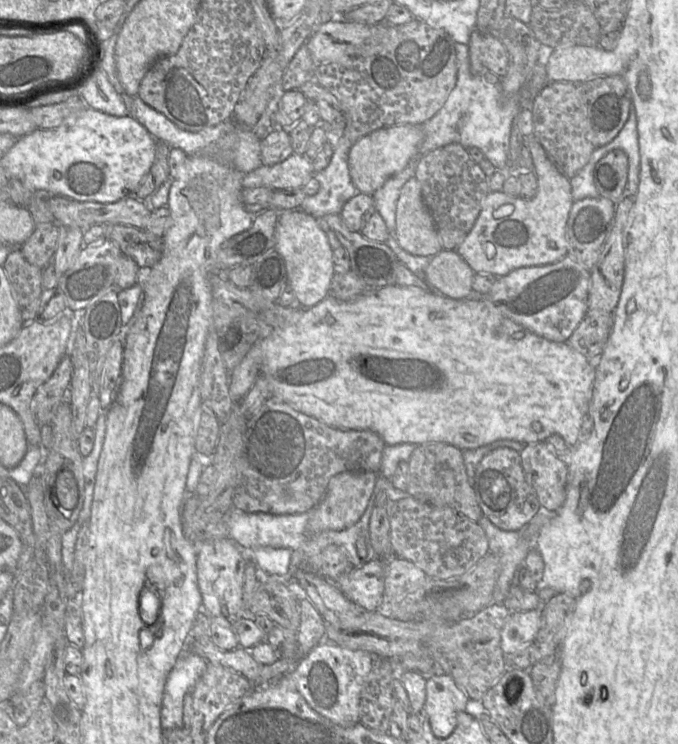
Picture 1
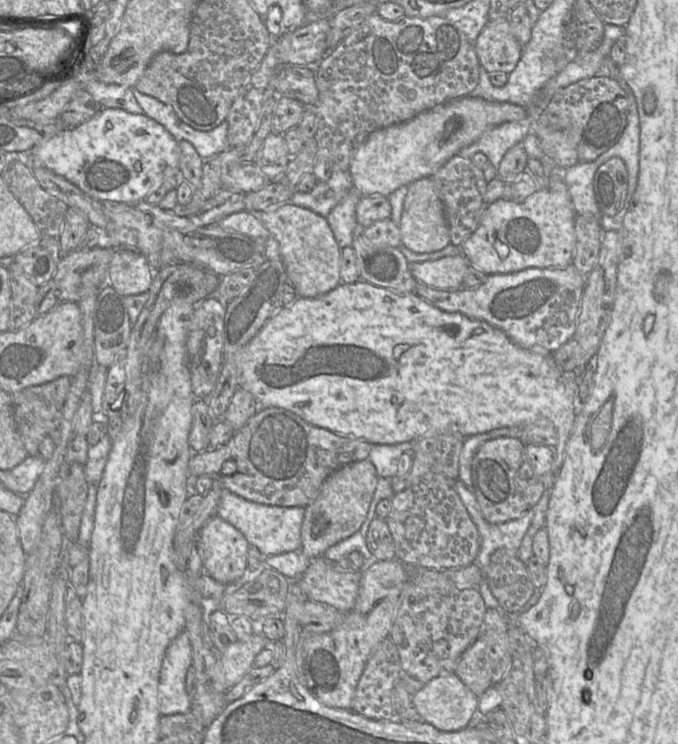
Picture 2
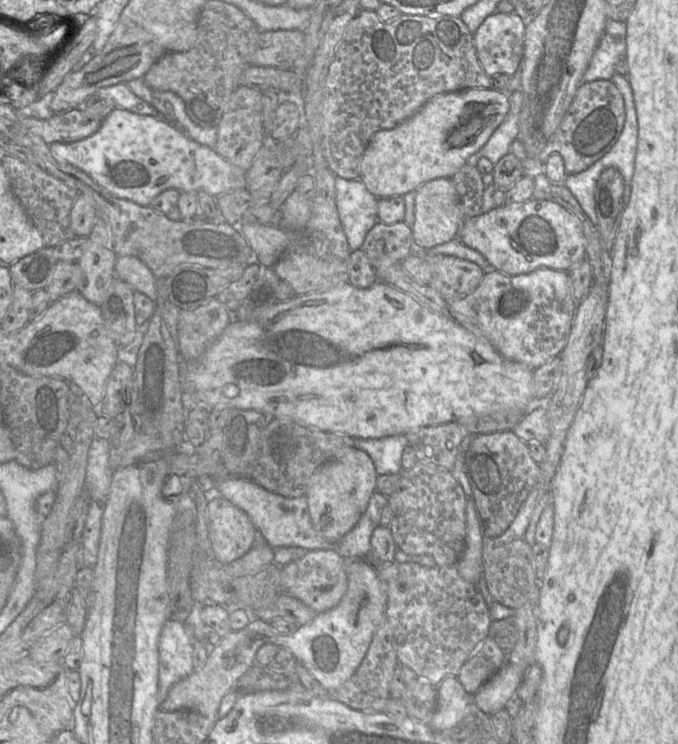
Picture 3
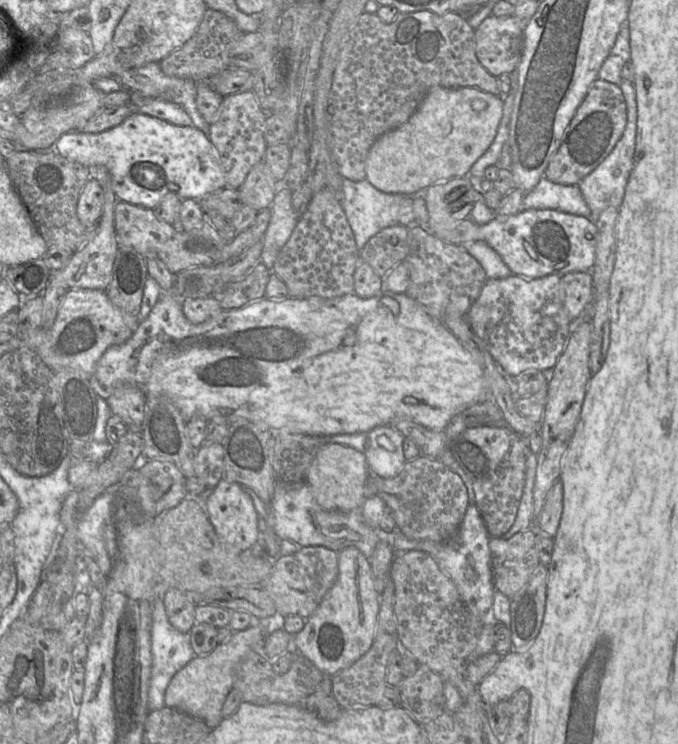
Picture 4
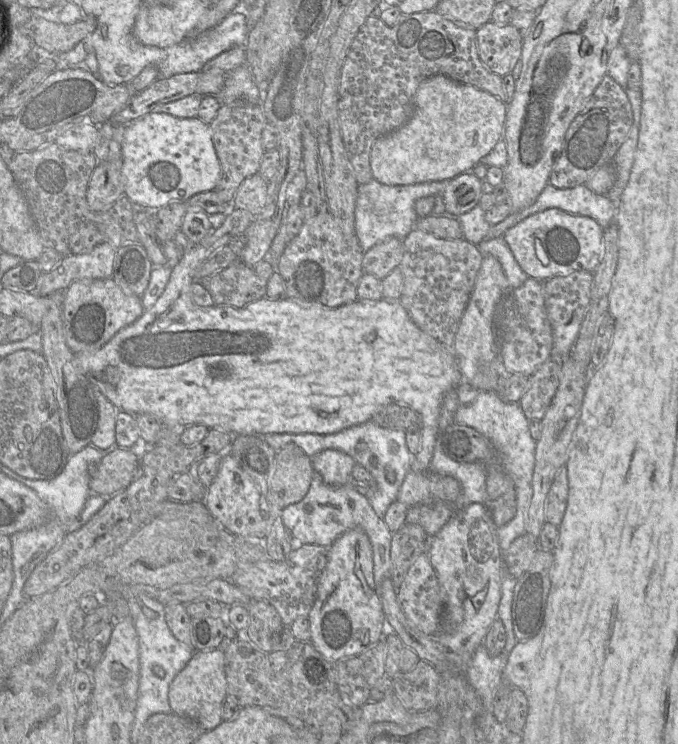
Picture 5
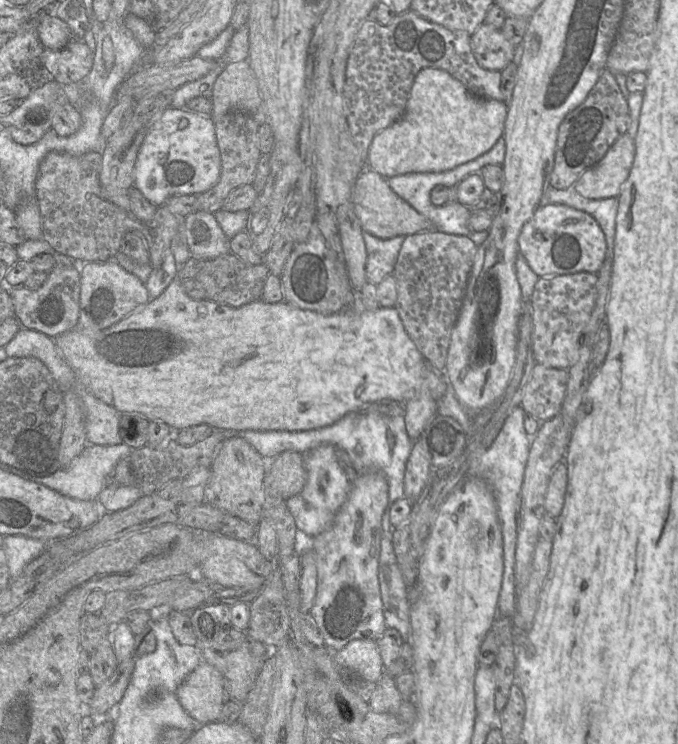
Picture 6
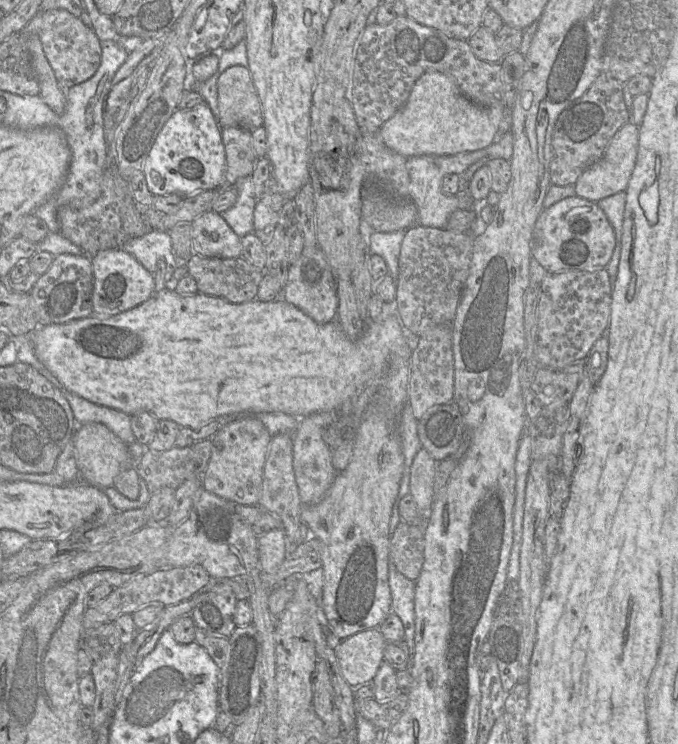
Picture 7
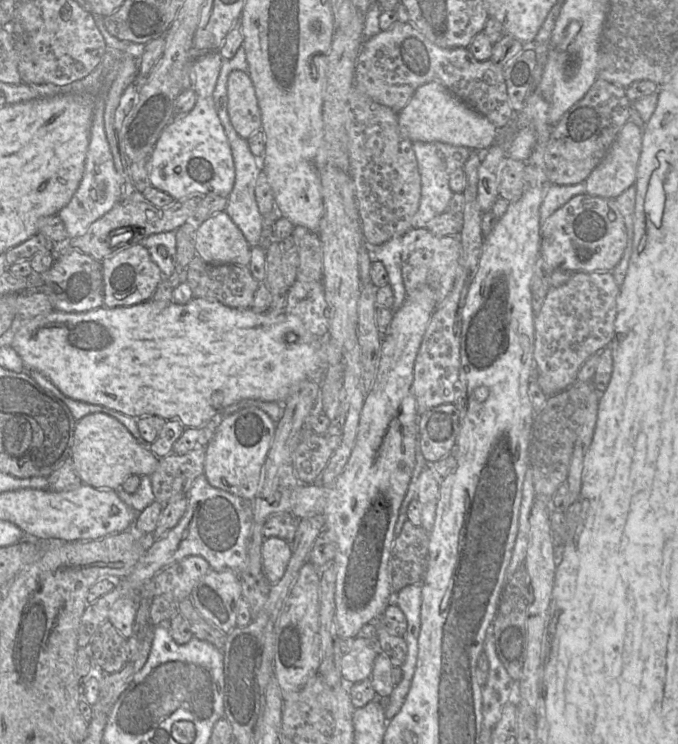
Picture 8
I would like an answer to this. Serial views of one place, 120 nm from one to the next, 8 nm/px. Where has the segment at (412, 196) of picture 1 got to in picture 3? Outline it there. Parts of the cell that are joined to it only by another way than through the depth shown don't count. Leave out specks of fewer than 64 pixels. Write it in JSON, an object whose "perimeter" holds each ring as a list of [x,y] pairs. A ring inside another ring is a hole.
{"perimeter":[[[450,178],[430,180],[415,191],[415,221],[411,230],[416,249],[431,249],[458,238],[463,222],[460,196]]]}

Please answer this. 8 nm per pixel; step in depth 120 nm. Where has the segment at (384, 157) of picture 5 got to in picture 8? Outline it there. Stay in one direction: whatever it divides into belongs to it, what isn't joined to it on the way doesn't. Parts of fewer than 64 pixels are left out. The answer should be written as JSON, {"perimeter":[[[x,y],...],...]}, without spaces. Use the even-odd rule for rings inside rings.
{"perimeter":[[[438,82],[421,85],[407,105],[398,113],[398,125],[403,136],[412,142],[442,142],[484,152],[496,140],[498,129],[449,89]]]}

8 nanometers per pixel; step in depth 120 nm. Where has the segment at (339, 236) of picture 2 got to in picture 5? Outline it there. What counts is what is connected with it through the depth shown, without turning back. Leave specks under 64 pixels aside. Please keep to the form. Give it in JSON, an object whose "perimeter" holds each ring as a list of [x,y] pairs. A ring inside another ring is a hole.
{"perimeter":[[[372,179],[365,184],[359,184],[355,204],[355,230],[361,249],[365,252],[389,237],[403,240],[416,228],[416,223],[420,218],[415,211],[416,201],[427,196],[443,194],[449,181],[431,181],[412,185],[385,185]]]}

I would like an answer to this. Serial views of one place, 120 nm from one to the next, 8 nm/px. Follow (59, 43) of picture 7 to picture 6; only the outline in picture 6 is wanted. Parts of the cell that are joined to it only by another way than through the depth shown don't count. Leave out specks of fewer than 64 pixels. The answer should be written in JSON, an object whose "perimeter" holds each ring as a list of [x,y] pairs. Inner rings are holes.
{"perimeter":[[[71,41],[60,50],[45,49],[43,65],[47,75],[60,84],[83,81],[90,73],[94,52],[84,41]]]}

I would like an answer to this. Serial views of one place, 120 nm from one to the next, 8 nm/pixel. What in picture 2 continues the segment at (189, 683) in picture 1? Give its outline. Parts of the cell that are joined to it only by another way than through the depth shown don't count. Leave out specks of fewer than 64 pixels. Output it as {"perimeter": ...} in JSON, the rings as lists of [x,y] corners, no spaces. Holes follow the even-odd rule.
{"perimeter":[[[184,629],[170,643],[160,671],[158,703],[161,715],[183,714],[190,711],[191,701],[186,692],[186,676],[192,666],[192,646]]]}

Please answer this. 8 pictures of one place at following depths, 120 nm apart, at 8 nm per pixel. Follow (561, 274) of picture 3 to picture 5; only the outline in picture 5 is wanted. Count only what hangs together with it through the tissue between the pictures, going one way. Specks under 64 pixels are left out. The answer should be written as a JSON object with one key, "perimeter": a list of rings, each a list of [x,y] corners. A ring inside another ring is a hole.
{"perimeter":[[[529,277],[521,286],[508,289],[497,305],[494,328],[499,357],[503,362],[506,374],[517,373],[530,376],[541,364],[552,358],[552,328],[545,308],[543,287],[544,281]]]}

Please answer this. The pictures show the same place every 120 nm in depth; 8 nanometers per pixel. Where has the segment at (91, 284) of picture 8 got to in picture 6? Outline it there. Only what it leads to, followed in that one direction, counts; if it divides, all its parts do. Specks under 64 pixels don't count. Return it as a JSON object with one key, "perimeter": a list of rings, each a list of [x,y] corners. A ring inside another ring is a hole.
{"perimeter":[[[54,266],[44,283],[36,288],[14,286],[10,290],[15,317],[21,327],[55,338],[76,327],[80,310],[80,272],[74,266]]]}

